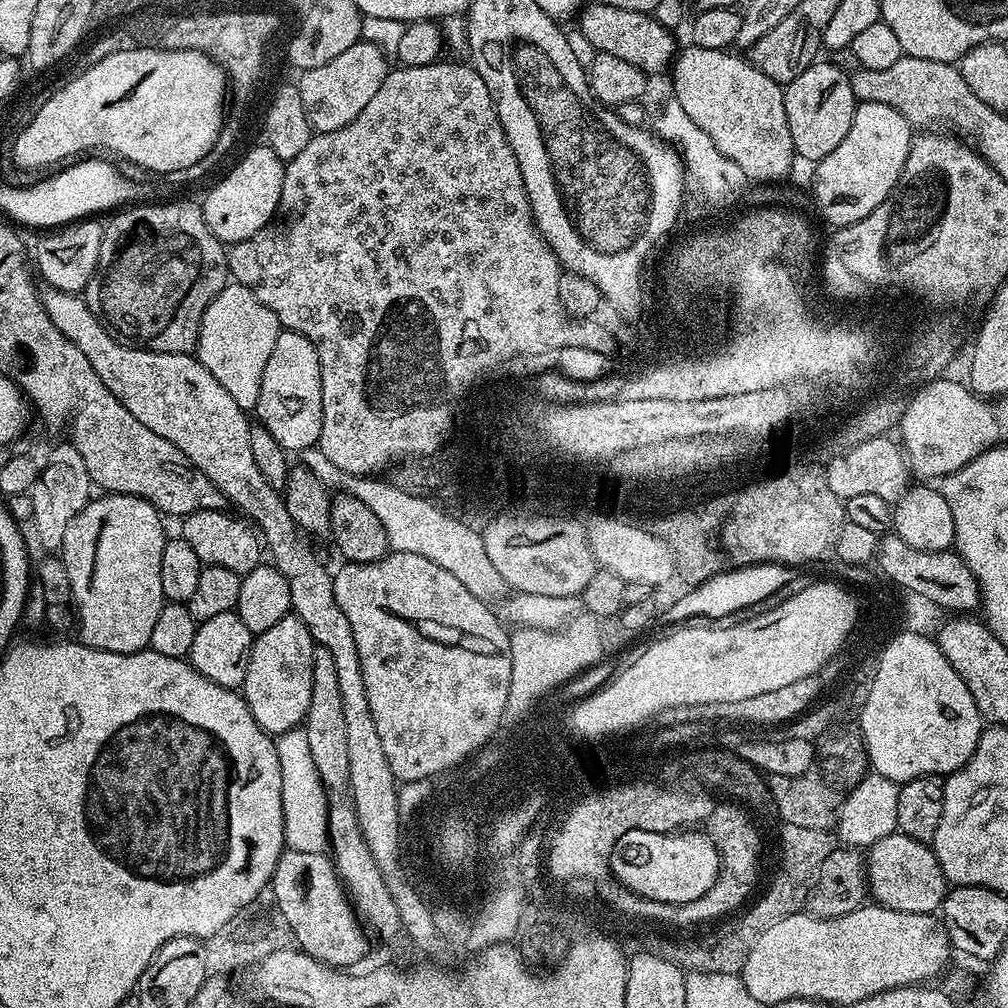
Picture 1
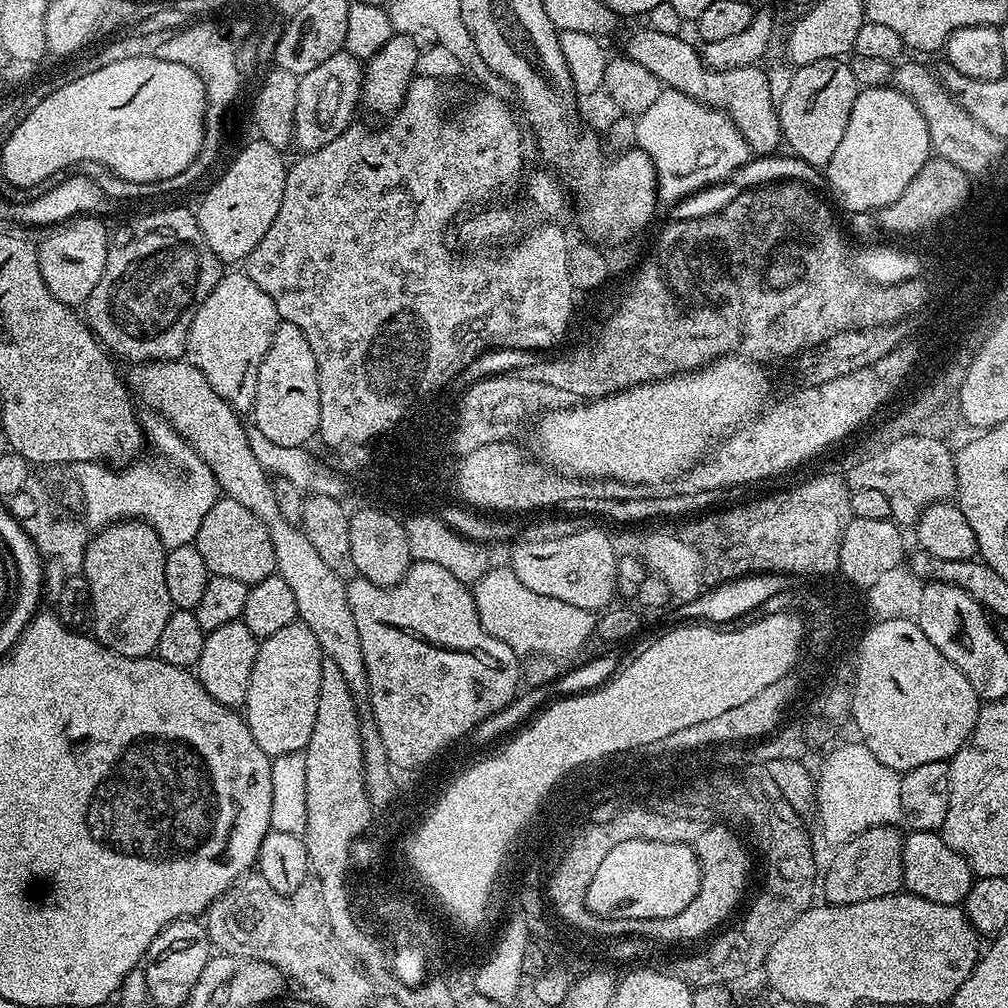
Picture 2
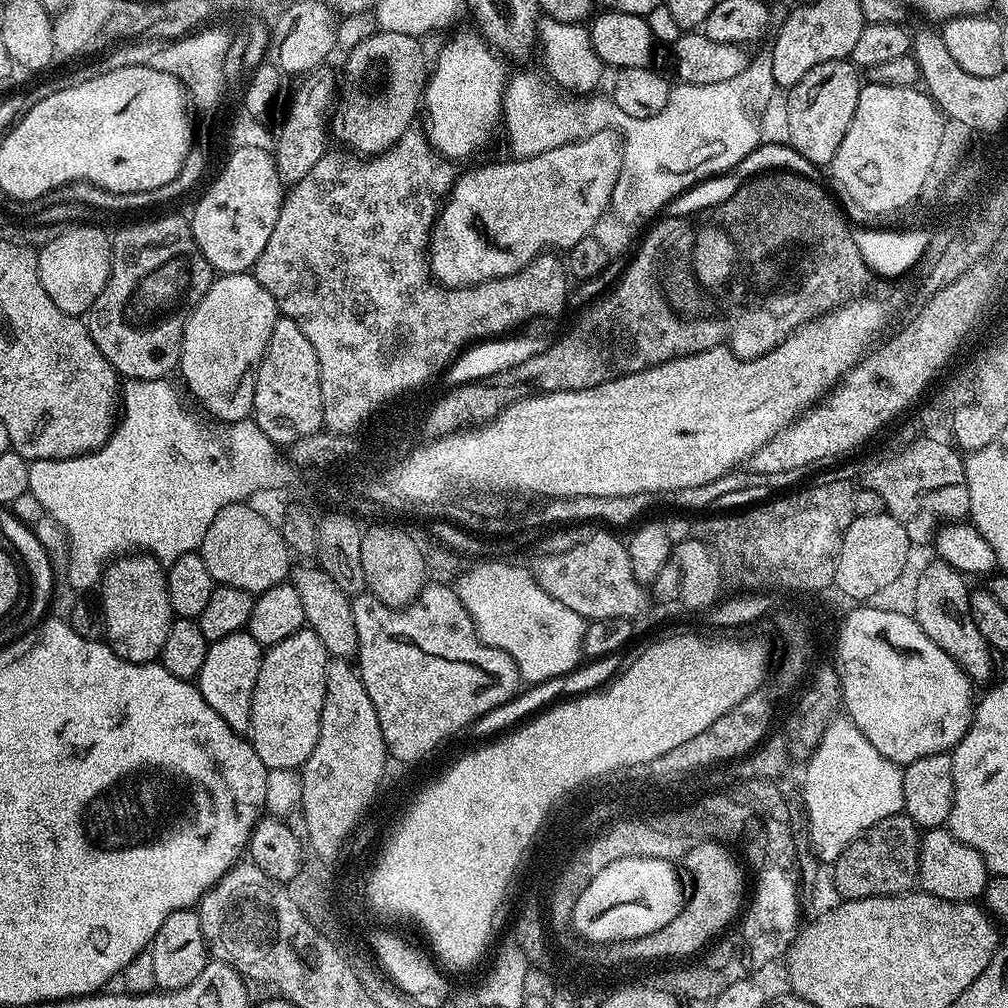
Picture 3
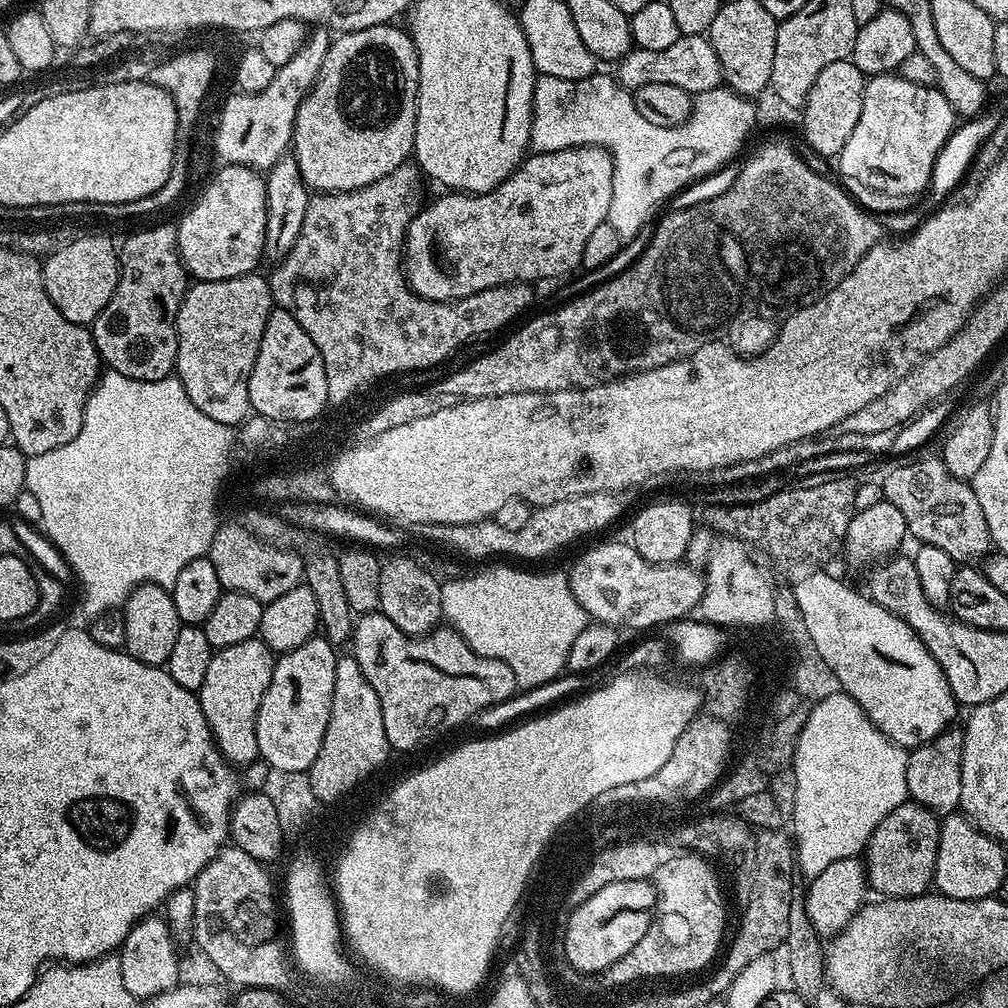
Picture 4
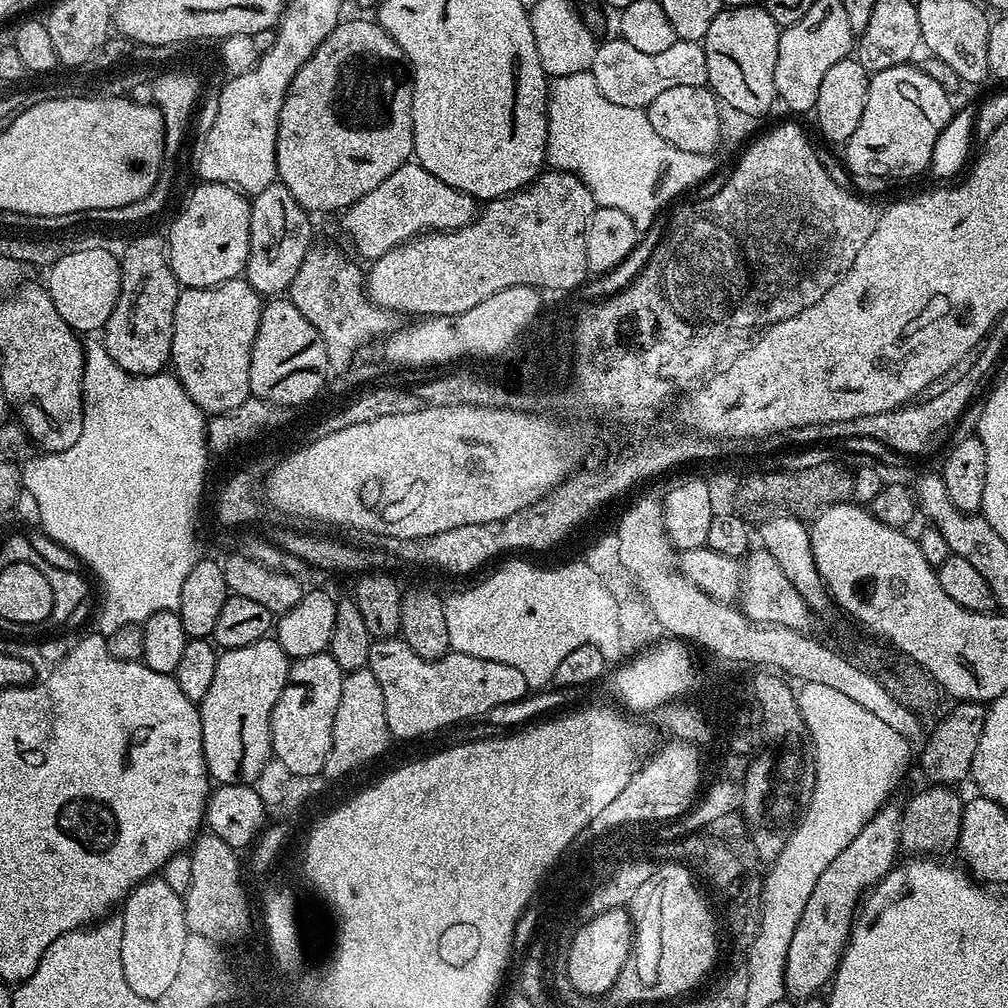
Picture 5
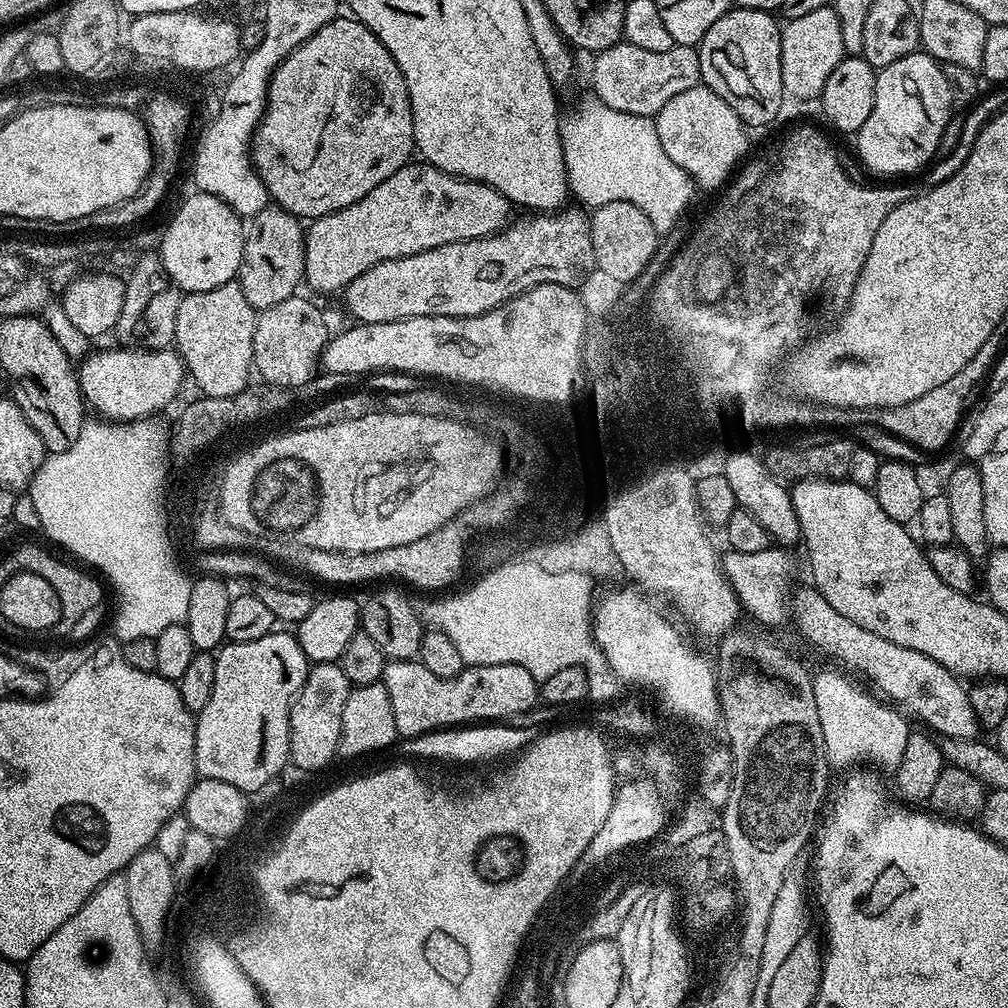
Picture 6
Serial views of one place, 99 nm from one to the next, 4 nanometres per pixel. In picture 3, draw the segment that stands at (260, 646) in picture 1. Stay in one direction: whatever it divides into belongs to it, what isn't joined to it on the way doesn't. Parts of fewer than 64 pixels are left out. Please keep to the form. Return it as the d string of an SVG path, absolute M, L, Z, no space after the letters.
M307 626L290 634L290 638L282 638L282 642L271 645L265 651L258 670L258 682L254 686L250 739L258 758L262 758L268 769L300 770L310 758L322 726L322 702L326 698L326 666L329 659L326 646L322 646L322 638L318 638L316 631Z

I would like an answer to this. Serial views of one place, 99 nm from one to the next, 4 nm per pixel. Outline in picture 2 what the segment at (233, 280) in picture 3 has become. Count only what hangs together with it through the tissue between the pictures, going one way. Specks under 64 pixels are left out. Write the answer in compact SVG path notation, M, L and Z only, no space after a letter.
M243 271L221 275L218 286L198 306L188 335L187 359L202 372L206 382L214 388L214 394L224 399L235 412L249 411L258 390L258 370L276 325L281 323L274 302L266 290L254 286Z

